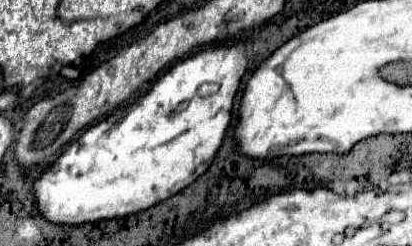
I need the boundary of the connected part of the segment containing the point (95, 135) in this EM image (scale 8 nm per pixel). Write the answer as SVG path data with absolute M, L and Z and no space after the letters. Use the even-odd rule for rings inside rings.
M242 41L230 47L202 49L160 75L144 97L138 97L126 109L88 127L40 177L32 183L34 207L38 215L50 223L82 225L88 221L114 219L144 211L194 183L208 171L224 135L232 121L232 103L240 87L240 79L248 71L248 53ZM207 84L217 84L218 91L208 93Z

